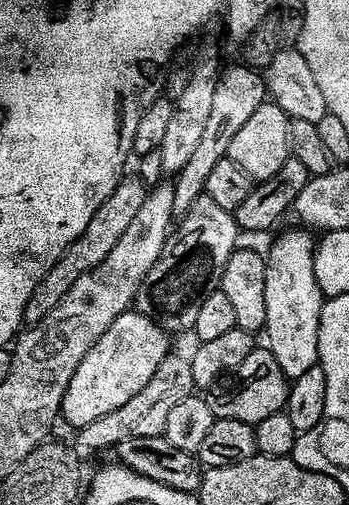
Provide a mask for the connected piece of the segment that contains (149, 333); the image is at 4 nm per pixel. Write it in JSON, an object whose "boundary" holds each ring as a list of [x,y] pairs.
{"boundary":[[[129,309],[120,314],[112,322],[110,329],[106,329],[106,333],[102,333],[102,337],[98,337],[96,344],[85,353],[82,361],[78,361],[78,369],[74,369],[66,393],[60,402],[63,422],[65,419],[66,422],[73,423],[73,428],[79,429],[90,421],[110,413],[111,410],[126,405],[126,401],[130,401],[130,397],[134,397],[134,393],[138,393],[138,389],[142,389],[142,385],[146,385],[146,381],[154,377],[158,365],[162,365],[164,358],[170,354],[168,339],[169,332],[159,327],[152,316],[144,315],[138,309]]]}

